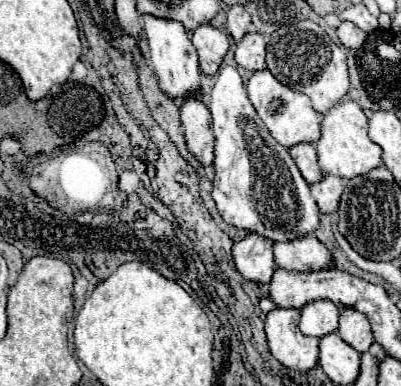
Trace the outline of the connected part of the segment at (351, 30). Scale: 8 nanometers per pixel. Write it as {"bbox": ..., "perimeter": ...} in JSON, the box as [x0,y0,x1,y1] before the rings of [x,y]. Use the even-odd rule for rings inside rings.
{"bbox":[337,22,367,48],"perimeter":[[[341,22],[337,28],[337,36],[345,48],[361,48],[367,40],[367,32],[363,32],[353,22]]]}

